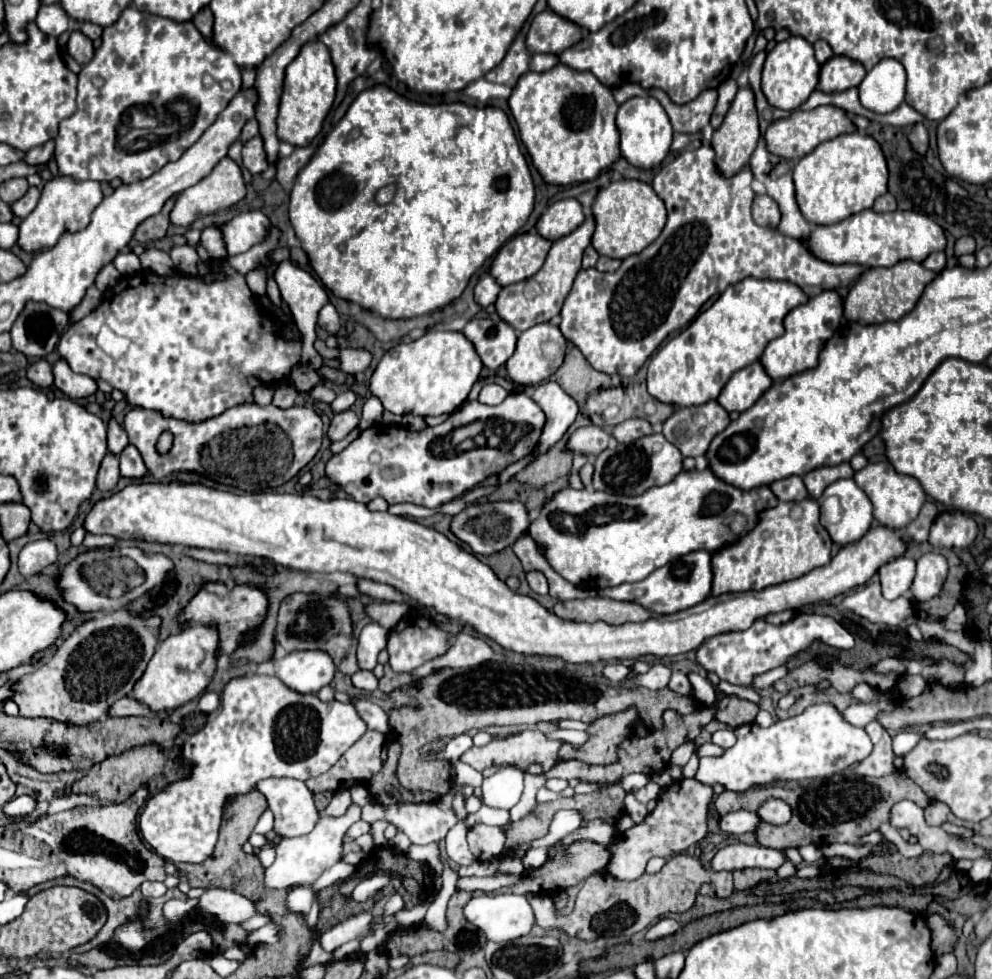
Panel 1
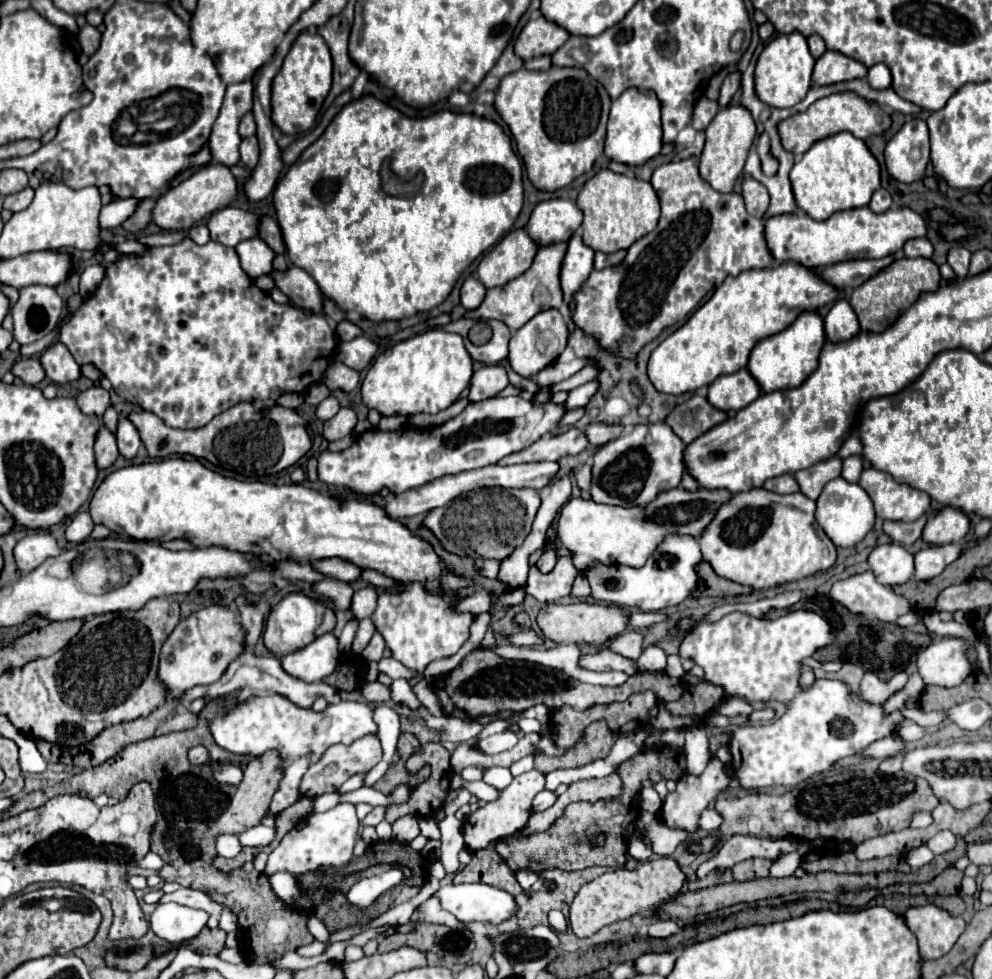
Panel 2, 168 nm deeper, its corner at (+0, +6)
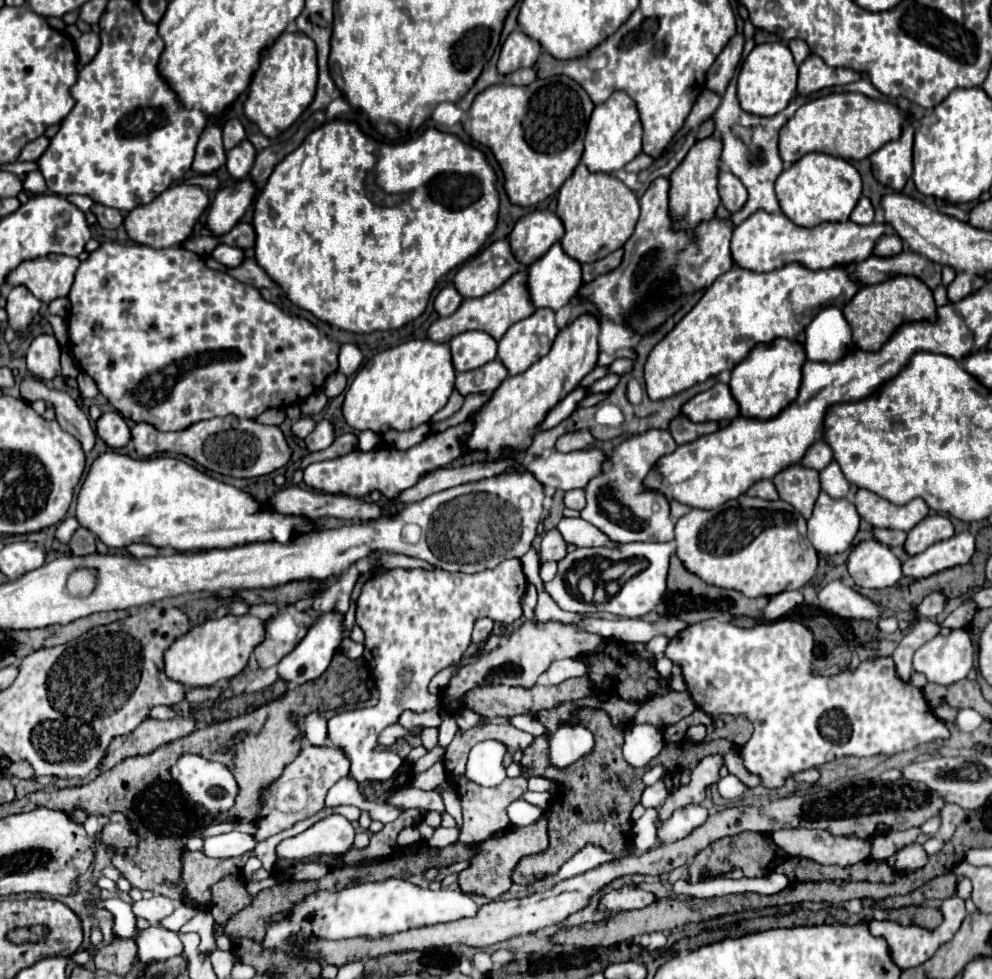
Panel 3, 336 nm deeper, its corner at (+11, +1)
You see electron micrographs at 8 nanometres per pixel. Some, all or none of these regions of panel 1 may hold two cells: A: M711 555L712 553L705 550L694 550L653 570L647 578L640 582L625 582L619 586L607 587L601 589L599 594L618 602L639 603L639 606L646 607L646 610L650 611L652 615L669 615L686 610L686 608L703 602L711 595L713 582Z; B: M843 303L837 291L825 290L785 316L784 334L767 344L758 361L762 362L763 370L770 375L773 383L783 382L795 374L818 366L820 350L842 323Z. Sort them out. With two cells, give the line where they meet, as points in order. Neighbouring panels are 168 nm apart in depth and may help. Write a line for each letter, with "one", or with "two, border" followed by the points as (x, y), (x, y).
A: one
B: one

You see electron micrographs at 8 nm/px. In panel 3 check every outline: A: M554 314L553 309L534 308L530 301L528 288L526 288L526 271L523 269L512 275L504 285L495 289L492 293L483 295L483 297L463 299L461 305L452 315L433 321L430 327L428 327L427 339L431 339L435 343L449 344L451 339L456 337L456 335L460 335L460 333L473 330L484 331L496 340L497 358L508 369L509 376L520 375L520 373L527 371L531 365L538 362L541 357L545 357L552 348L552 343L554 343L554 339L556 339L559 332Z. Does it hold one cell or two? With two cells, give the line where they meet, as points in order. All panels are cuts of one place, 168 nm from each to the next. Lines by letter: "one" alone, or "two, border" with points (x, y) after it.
A: two, border (535, 308), (528, 316), (515, 322), (502, 335), (499, 342)

